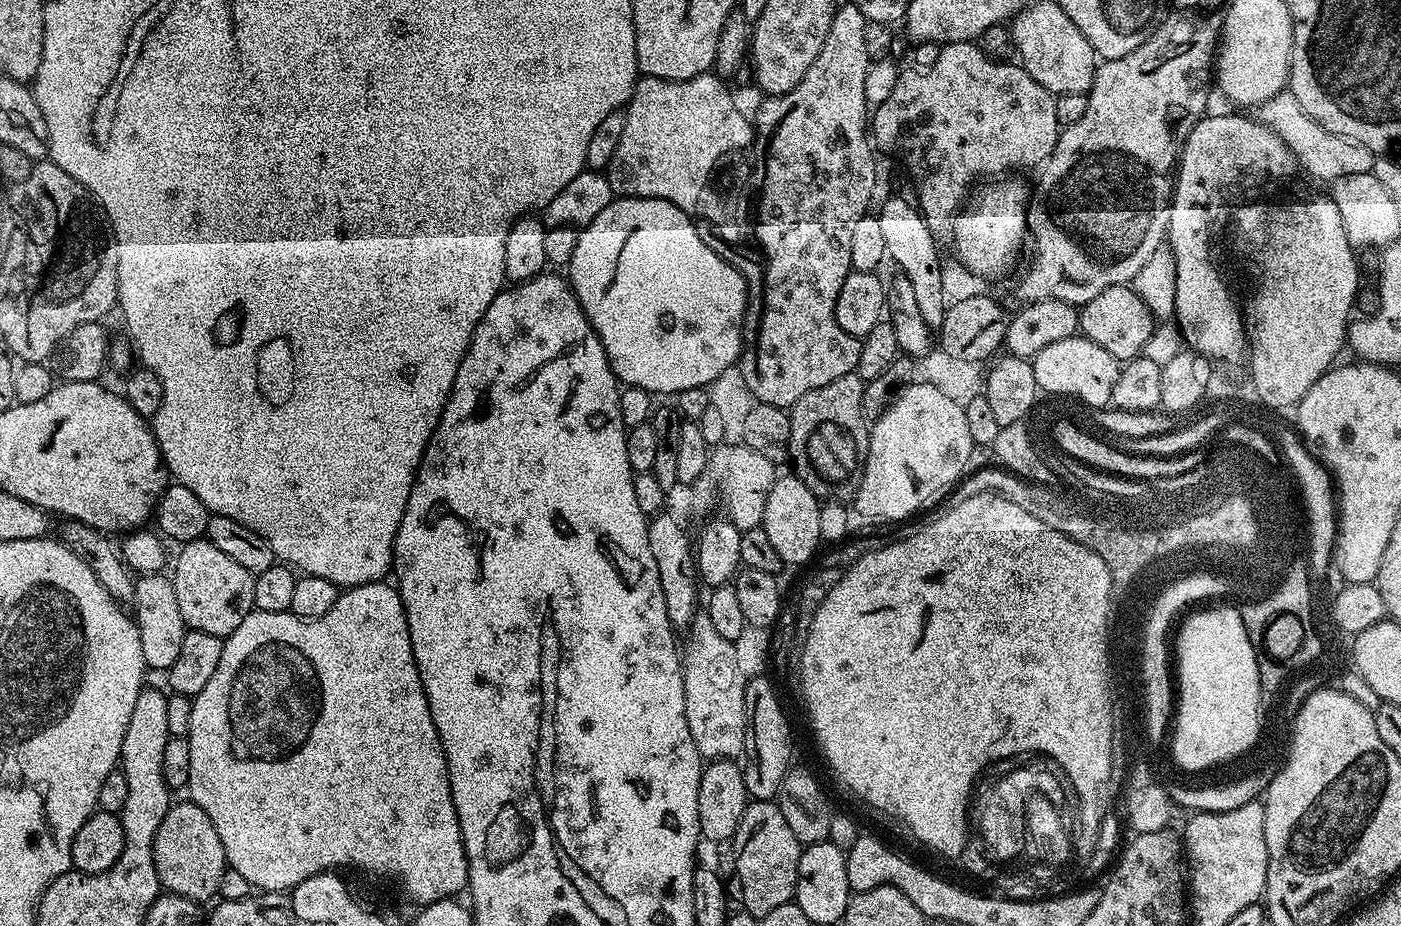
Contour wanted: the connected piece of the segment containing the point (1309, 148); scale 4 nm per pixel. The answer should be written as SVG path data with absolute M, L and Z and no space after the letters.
M1291 90L1279 92L1274 98L1270 98L1264 104L1259 105L1258 119L1265 124L1290 150L1296 155L1296 163L1301 169L1304 168L1316 180L1331 182L1336 180L1341 173L1369 172L1371 173L1377 157L1366 146L1356 144L1353 140L1344 140L1338 134L1330 134L1310 114L1302 110L1298 98L1294 98Z

